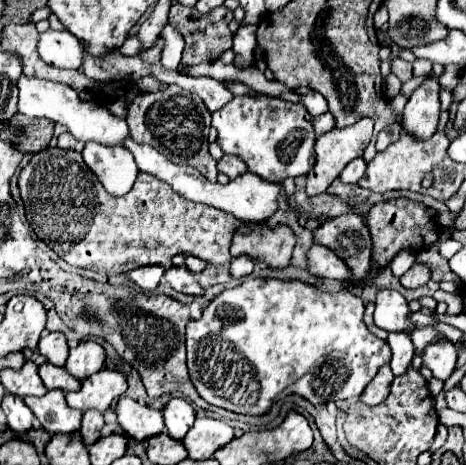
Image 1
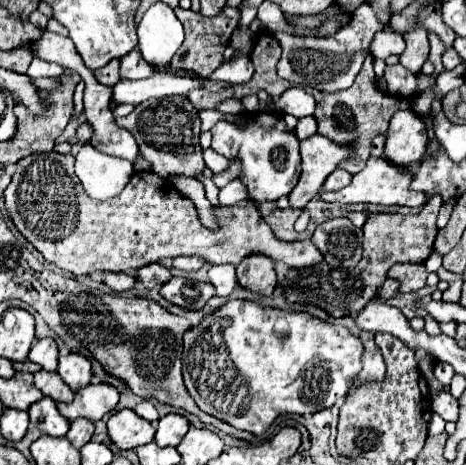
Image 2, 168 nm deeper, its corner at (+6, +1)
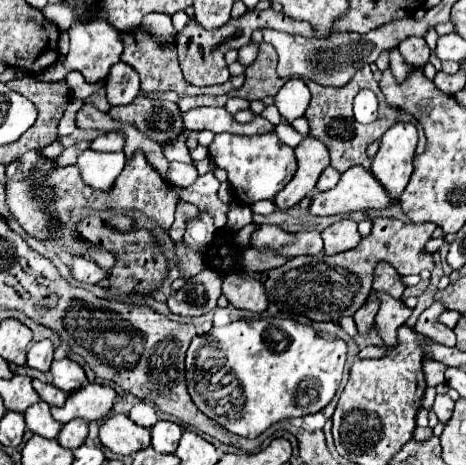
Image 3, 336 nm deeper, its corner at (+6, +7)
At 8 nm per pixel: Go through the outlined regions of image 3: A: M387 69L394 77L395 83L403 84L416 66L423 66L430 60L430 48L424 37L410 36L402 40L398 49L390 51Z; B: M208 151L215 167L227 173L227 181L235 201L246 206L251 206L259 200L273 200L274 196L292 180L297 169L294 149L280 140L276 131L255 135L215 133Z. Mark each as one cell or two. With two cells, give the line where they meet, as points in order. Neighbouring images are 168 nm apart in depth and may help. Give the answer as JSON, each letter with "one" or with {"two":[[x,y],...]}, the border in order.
{"A":{"two":[[397,49],[403,57],[416,65]]},"B":"one"}

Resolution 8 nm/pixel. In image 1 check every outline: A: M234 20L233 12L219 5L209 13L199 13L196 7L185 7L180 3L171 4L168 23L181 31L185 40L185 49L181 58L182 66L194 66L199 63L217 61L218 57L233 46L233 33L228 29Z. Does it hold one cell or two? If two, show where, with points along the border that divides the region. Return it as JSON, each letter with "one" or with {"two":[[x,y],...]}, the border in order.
{"A":"one"}

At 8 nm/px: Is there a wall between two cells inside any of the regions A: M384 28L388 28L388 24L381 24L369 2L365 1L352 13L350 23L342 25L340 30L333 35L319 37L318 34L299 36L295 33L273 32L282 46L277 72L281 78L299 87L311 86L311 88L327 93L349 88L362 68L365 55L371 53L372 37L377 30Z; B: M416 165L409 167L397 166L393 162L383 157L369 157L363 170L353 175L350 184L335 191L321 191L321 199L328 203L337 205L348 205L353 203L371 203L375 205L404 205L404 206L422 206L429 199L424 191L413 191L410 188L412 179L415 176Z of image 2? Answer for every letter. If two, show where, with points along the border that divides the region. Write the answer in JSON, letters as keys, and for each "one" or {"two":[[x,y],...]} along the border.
{"A":"one","B":"one"}

